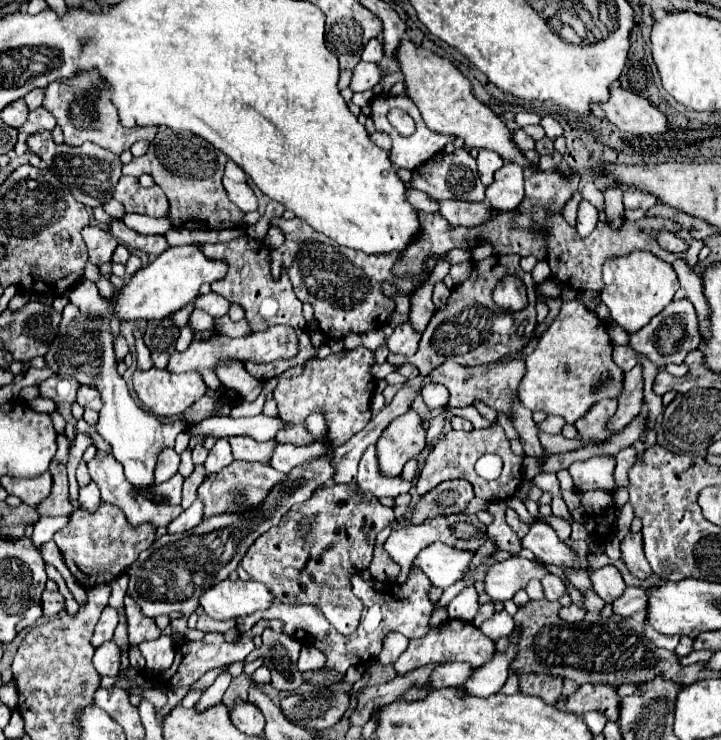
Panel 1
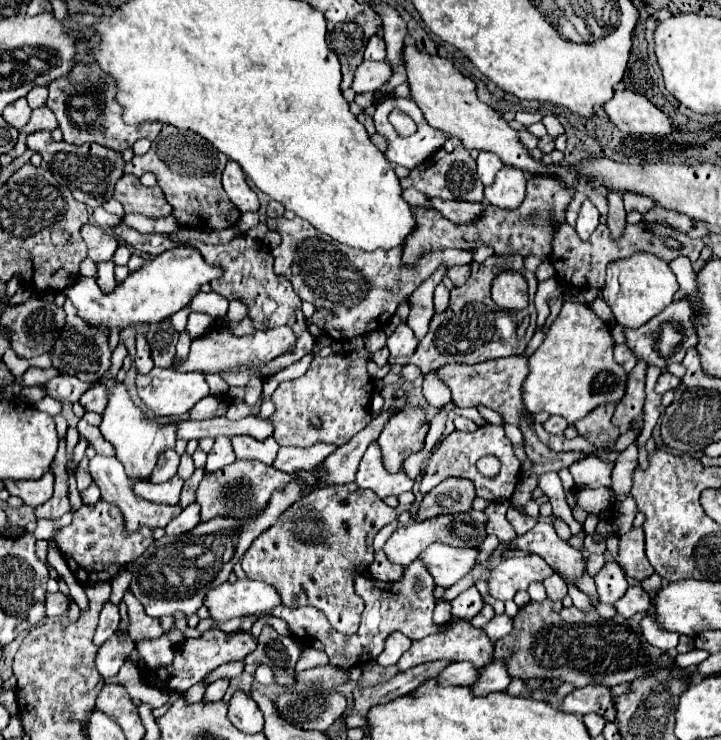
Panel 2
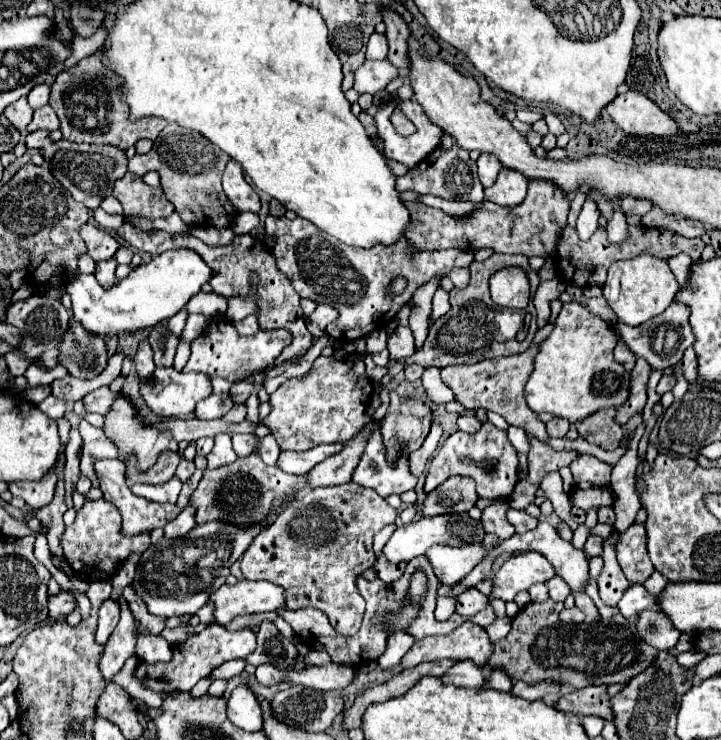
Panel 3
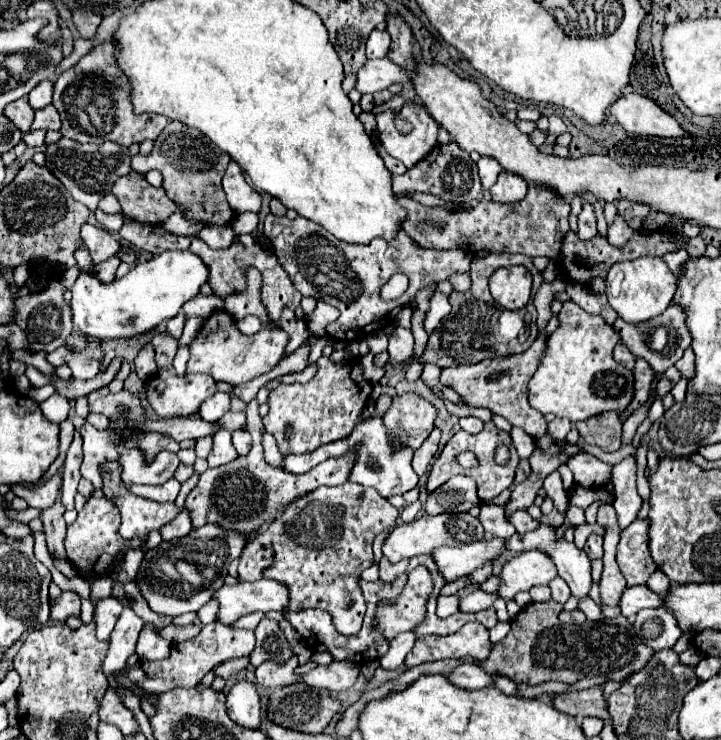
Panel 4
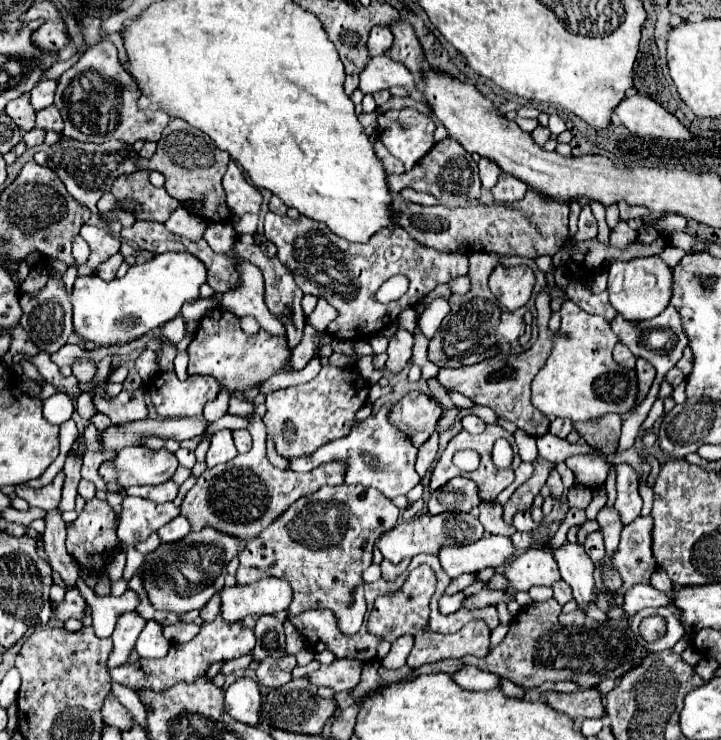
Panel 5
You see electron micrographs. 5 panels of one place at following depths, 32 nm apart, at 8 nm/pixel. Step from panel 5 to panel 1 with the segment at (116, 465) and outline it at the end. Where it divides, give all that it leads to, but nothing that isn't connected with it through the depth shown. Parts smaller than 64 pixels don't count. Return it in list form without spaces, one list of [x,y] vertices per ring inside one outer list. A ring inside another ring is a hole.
[[[166,448],[164,452],[160,452],[156,470],[154,470],[154,484],[160,484],[160,482],[168,480],[170,476],[174,476],[178,472],[178,464],[180,464],[180,456],[174,450]]]

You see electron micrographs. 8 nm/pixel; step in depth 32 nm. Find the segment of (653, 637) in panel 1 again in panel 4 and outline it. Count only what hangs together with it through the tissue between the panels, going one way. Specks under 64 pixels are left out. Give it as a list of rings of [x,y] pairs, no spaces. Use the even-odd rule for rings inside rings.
[[[662,606],[662,608],[640,610],[640,612],[636,614],[634,630],[636,630],[636,634],[638,634],[640,638],[642,638],[642,634],[640,634],[640,626],[642,626],[642,622],[644,622],[646,618],[660,618],[660,620],[662,620],[662,626],[664,626],[658,638],[654,638],[654,640],[644,640],[646,646],[650,646],[652,650],[658,652],[658,650],[664,650],[664,648],[672,648],[672,646],[676,644],[676,640],[682,636],[682,630],[680,630],[680,626],[678,626],[674,614],[672,614],[666,606]]]

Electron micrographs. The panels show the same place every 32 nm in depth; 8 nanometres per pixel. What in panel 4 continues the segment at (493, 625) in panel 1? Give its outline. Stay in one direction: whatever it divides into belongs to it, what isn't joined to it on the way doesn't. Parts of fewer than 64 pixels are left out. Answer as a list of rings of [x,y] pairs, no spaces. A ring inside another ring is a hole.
[[[498,622],[498,624],[490,630],[490,642],[492,642],[492,644],[500,642],[500,640],[508,634],[508,630],[510,630],[510,624],[508,624],[508,622]]]

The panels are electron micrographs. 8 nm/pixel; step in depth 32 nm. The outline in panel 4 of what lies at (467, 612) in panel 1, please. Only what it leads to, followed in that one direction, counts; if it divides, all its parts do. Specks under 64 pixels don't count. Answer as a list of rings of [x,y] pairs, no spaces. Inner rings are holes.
[[[476,590],[476,592],[472,592],[472,594],[468,594],[468,596],[464,596],[460,600],[460,610],[464,610],[464,612],[478,612],[478,610],[490,608],[498,598],[500,596],[496,592],[490,594],[490,592],[484,592],[484,590]]]

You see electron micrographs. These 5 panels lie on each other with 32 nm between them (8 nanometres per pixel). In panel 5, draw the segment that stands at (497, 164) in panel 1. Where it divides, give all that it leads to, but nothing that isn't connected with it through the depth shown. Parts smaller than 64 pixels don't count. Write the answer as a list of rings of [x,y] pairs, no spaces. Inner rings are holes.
[[[482,158],[482,160],[478,162],[478,166],[480,166],[480,180],[482,180],[482,188],[484,188],[484,190],[490,190],[490,188],[498,182],[500,168],[498,168],[496,164],[492,164],[490,160],[486,160],[486,158]]]

